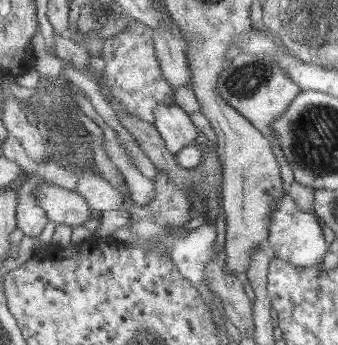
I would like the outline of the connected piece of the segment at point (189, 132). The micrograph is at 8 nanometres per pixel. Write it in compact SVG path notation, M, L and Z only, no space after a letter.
M176 104L159 105L155 109L154 125L172 155L177 156L185 147L193 146L199 137L189 114Z

